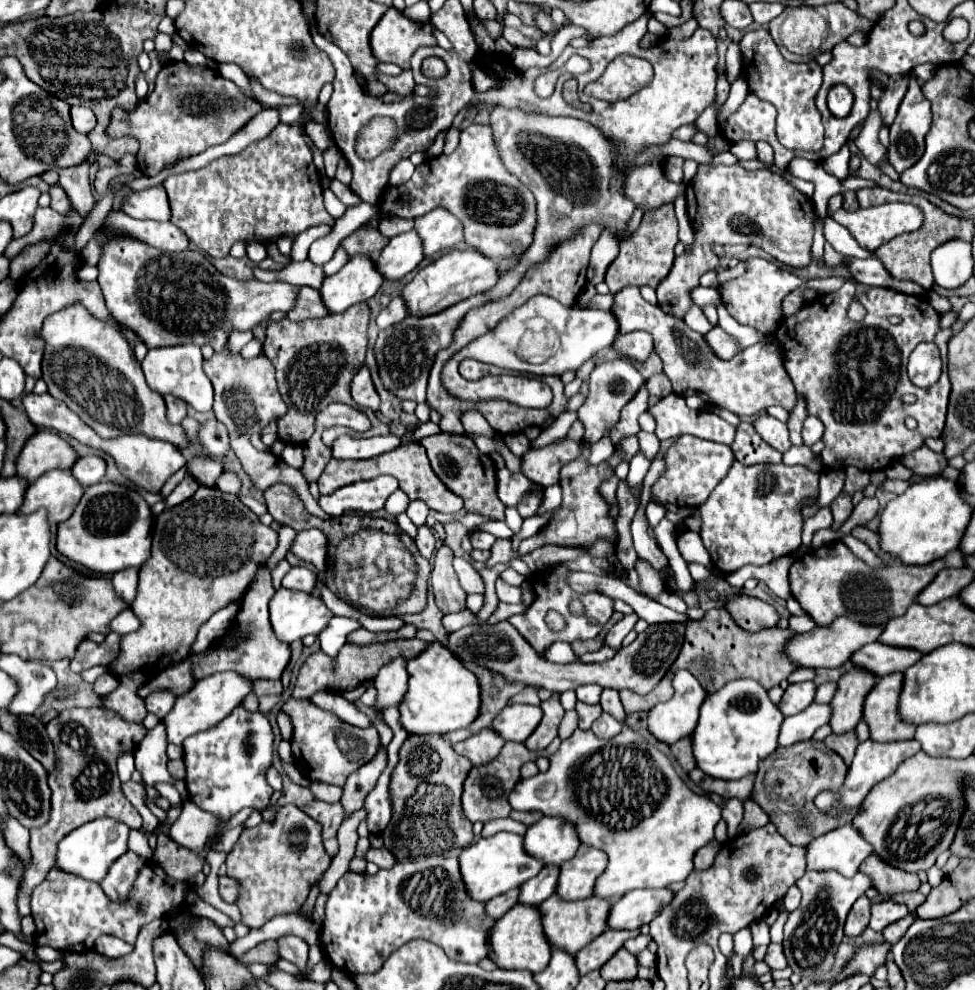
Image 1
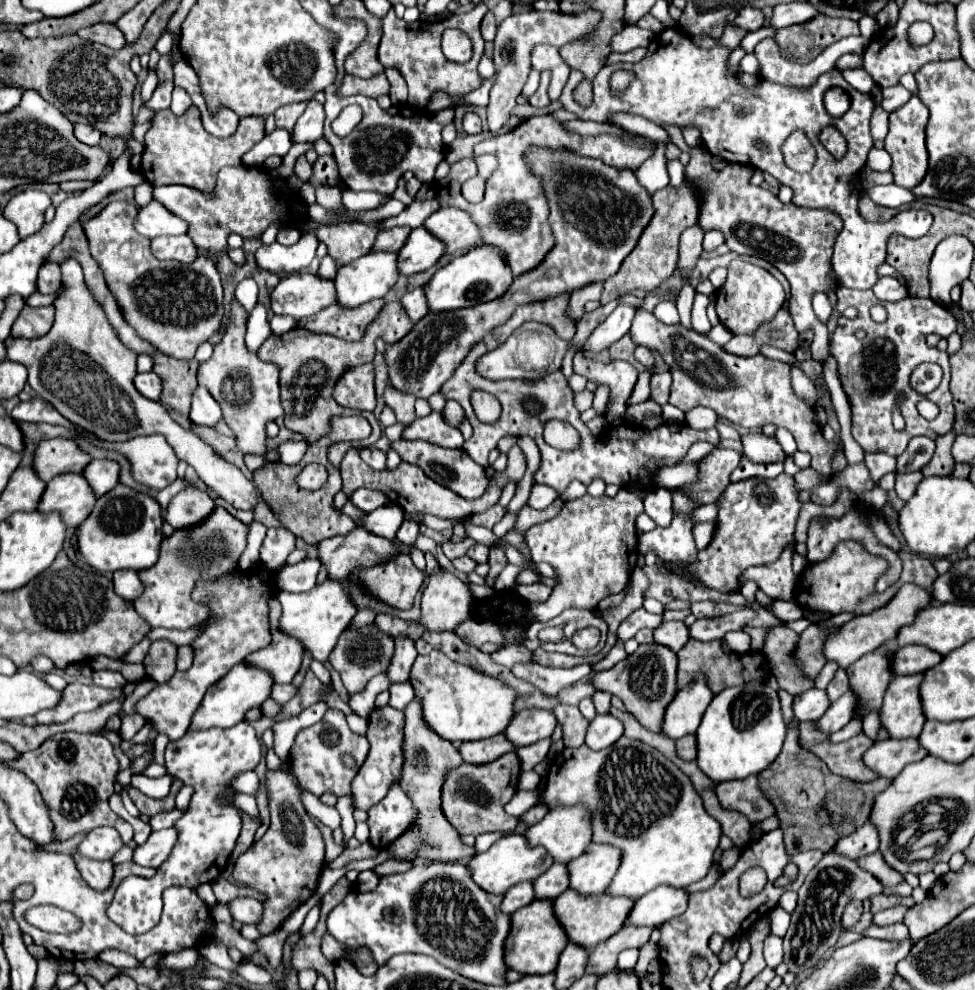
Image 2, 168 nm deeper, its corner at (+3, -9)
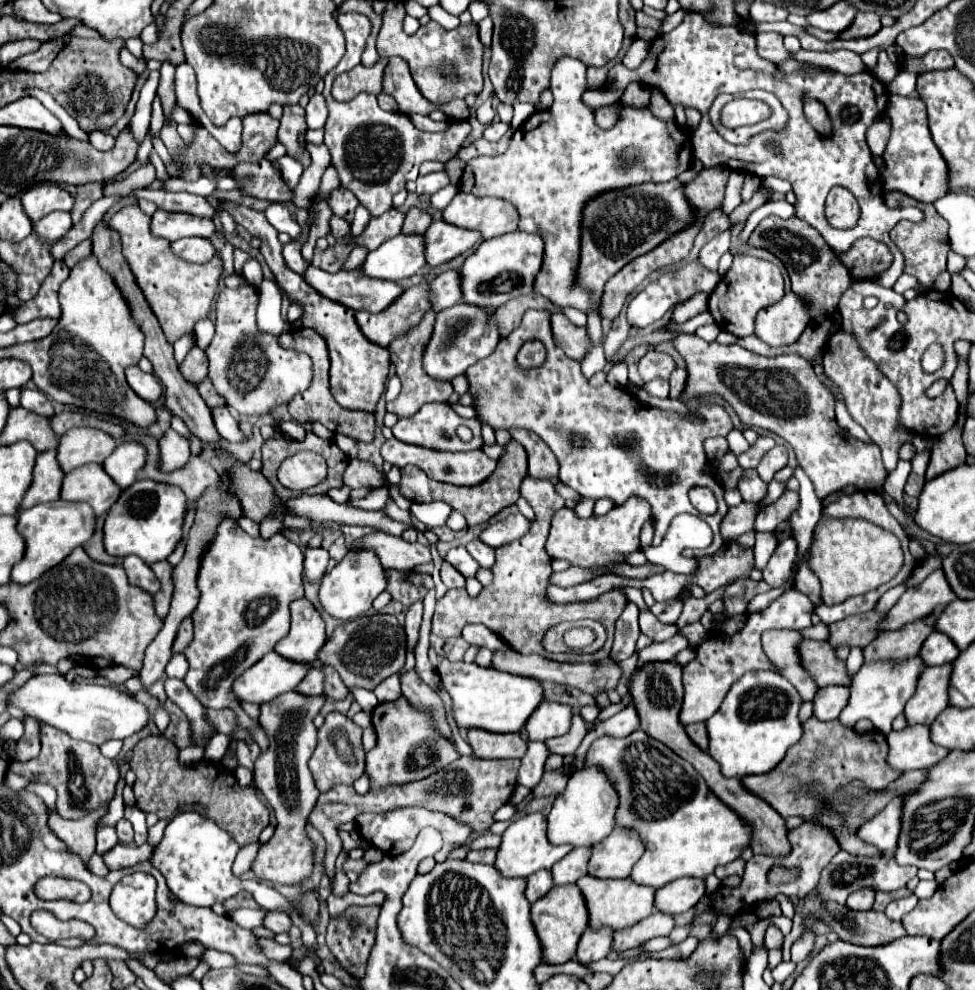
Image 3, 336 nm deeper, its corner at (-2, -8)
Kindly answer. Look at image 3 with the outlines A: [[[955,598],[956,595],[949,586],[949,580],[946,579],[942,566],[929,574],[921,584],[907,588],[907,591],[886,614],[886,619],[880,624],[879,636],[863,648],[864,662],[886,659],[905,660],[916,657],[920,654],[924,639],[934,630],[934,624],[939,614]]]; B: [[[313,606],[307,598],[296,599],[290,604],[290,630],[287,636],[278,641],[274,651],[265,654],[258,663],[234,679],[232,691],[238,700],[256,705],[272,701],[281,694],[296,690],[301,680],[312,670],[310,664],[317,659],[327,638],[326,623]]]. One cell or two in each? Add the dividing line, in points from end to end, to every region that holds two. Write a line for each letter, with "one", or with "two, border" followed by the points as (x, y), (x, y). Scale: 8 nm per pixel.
A: two, border (938, 615), (932, 612), (923, 618), (907, 622), (901, 627), (880, 632)
B: two, border (274, 651), (291, 660), (307, 662), (309, 664)

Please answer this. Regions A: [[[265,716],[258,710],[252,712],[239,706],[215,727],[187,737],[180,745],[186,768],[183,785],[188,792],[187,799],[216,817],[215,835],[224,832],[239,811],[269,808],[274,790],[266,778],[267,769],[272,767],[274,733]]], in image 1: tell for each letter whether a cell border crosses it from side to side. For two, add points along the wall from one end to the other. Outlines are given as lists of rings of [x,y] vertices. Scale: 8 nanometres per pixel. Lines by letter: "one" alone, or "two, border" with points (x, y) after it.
A: one

